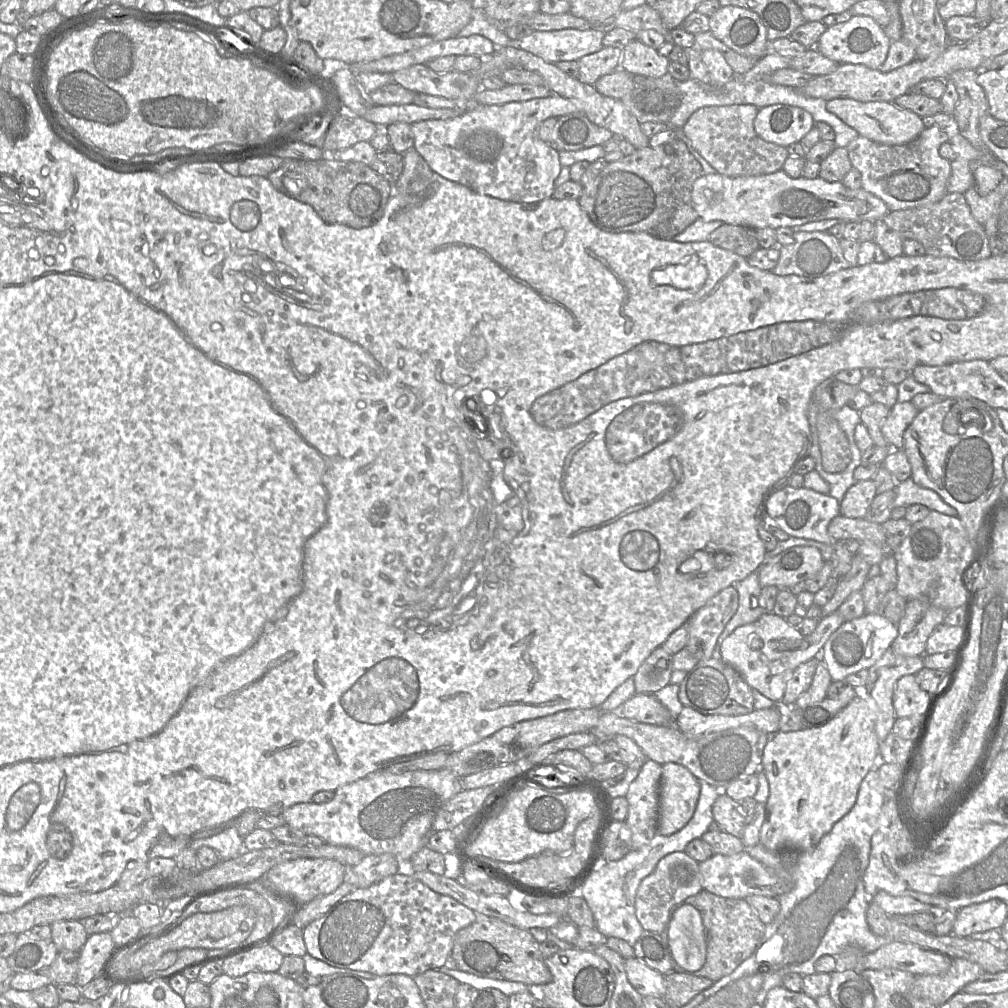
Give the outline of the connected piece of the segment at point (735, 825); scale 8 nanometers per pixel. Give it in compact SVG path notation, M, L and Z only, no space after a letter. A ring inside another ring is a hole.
M721 792L713 804L712 814L724 832L742 839L746 815L738 801Z

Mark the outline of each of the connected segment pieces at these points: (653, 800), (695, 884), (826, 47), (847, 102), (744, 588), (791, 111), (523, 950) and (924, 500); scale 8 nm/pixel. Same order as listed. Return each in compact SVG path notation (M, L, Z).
M647 759L625 795L629 808L625 820L631 830L632 850L650 843L659 820L662 765Z
M685 851L673 852L663 857L655 870L640 883L635 899L635 913L644 930L663 933L673 910L690 896L703 890L699 863Z
M852 16L850 20L827 27L820 36L815 49L823 56L840 64L864 65L870 69L879 69L885 62L892 42L884 29L871 17Z
M837 98L827 101L826 109L835 114L849 127L855 129L859 136L866 137L874 142L887 145L902 145L915 140L926 128L922 122L922 118L914 112L905 108L896 106L893 102L861 102L849 98Z
M758 572L751 573L745 579L734 583L732 586L738 592L738 608L718 637L716 644L722 644L725 638L737 627L753 623L767 613L760 606L761 586Z
M784 104L760 108L754 120L754 130L760 138L783 147L800 142L814 126L809 112Z
M478 915L474 923L456 933L450 954L450 964L460 971L483 978L521 982L530 988L552 981L552 974L544 960L540 943L528 930Z
M911 477L898 483L892 490L895 490L893 507L923 504L930 510L949 516L958 516L957 510L948 505L935 491L917 485Z

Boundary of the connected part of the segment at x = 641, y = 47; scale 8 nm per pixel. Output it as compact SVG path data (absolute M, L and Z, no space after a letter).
M637 38L622 50L621 69L632 75L661 77L668 74L670 60L659 54L657 49L645 45Z

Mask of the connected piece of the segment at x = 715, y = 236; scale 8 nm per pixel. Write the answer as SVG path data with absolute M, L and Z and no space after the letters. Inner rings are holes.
M722 224L709 235L708 241L747 259L760 248L756 230L749 227Z

